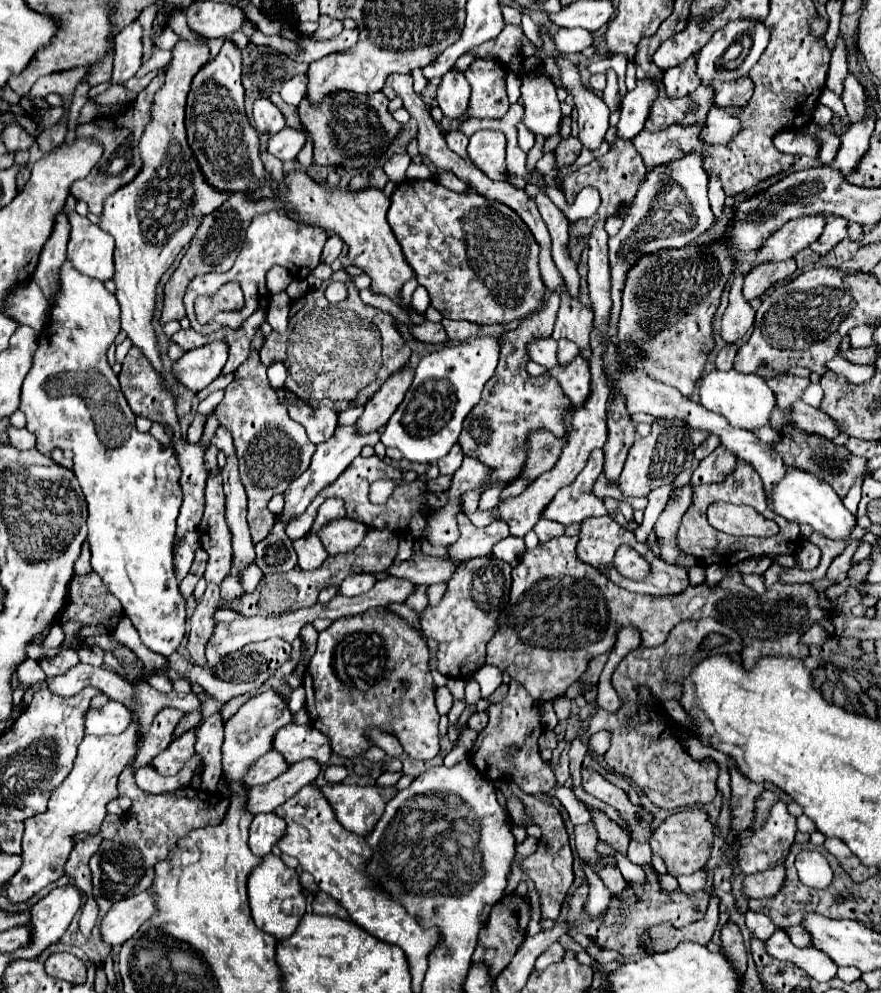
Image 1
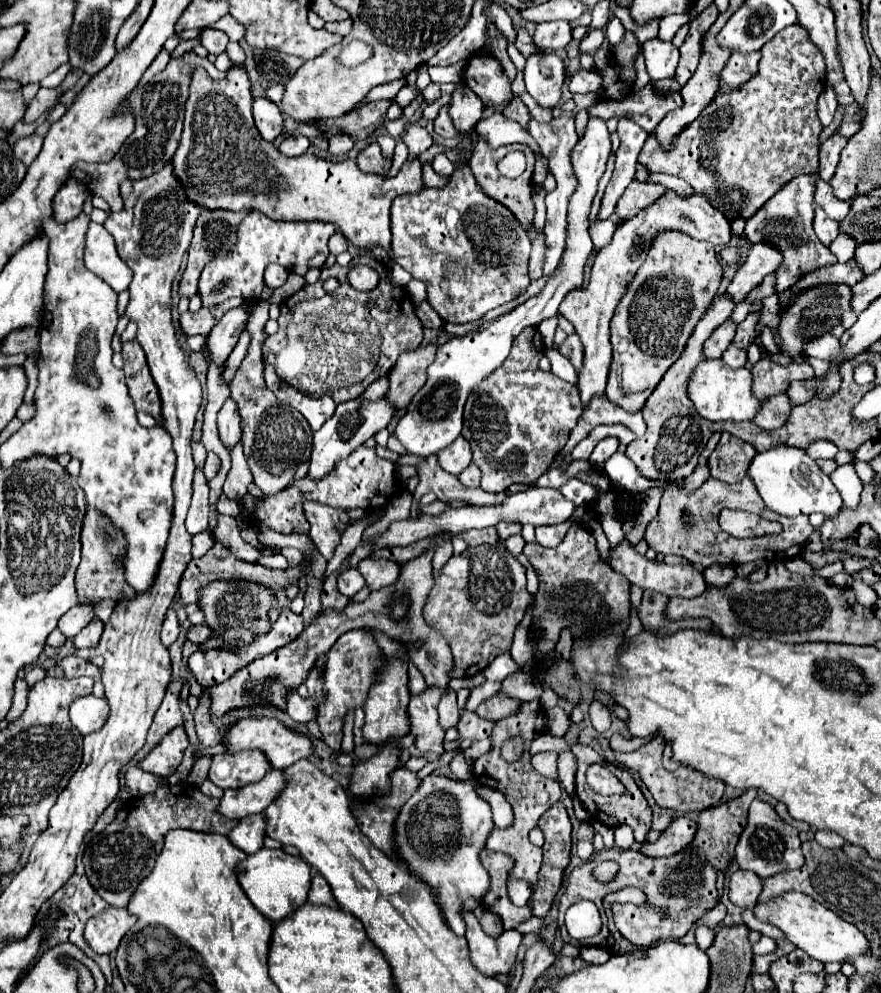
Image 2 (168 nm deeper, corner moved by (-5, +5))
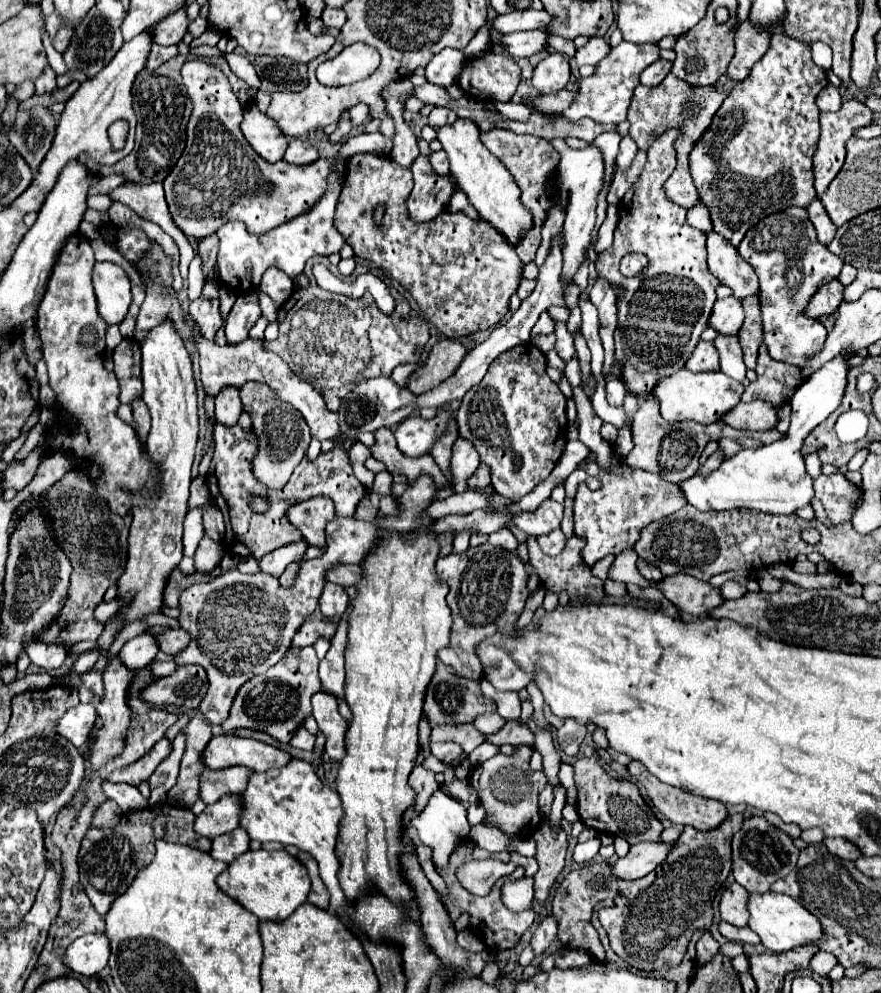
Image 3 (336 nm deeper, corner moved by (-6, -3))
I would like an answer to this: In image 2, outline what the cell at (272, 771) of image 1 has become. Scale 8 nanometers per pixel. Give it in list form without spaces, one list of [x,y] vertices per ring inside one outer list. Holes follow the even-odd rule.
[[[259,749],[221,753],[213,757],[209,779],[221,789],[239,789],[243,785],[261,781],[269,769],[271,763],[267,763],[265,753]]]

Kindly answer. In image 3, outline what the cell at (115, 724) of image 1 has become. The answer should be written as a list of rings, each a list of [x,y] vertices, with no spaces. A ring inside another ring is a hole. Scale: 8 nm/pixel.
[[[78,703],[76,707],[68,709],[60,721],[56,721],[54,729],[60,737],[68,739],[72,745],[82,747],[84,741],[88,741],[88,735],[96,723],[96,709],[92,703],[82,705]]]

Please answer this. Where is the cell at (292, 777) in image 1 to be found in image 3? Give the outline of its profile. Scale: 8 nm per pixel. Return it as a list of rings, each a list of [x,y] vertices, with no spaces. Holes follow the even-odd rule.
[[[224,795],[214,805],[208,805],[194,821],[194,831],[208,839],[214,839],[222,833],[230,833],[240,825],[240,797]]]

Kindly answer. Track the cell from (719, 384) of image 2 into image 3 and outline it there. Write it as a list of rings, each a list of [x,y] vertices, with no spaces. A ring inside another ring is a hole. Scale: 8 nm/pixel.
[[[680,369],[672,373],[670,377],[662,377],[652,389],[652,397],[660,405],[660,415],[668,423],[678,423],[678,421],[688,421],[694,419],[696,423],[710,425],[714,421],[720,421],[720,415],[724,415],[728,409],[736,407],[740,403],[744,385],[738,383],[736,379],[724,375],[722,371],[716,373],[692,373],[688,369]]]

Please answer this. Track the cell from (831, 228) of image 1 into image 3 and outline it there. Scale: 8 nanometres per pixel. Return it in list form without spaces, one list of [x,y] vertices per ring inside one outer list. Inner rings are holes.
[[[816,197],[816,199],[806,207],[806,211],[808,211],[810,221],[812,221],[812,223],[814,223],[814,227],[816,227],[818,241],[820,241],[822,245],[828,245],[828,243],[832,241],[834,233],[836,233],[836,227],[832,225],[832,221],[830,221],[830,217],[828,217],[828,213],[826,213],[824,205],[820,203],[820,199]]]

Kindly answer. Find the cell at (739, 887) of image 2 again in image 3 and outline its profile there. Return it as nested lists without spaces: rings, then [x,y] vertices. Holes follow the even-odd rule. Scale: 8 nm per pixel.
[[[736,881],[724,889],[720,897],[720,917],[722,921],[734,925],[734,927],[744,927],[748,923],[748,891],[738,885]]]

